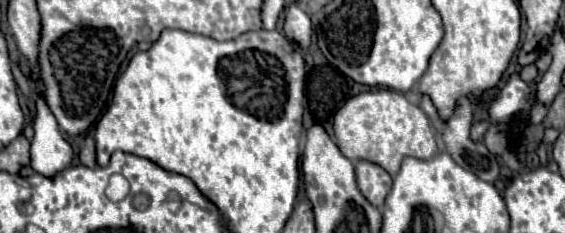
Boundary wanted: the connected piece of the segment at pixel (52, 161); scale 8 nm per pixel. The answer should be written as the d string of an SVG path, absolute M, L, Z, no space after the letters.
M37 101L37 119L33 123L35 137L31 141L31 167L41 175L57 175L69 167L73 159L71 145L63 139L55 117L45 101Z

